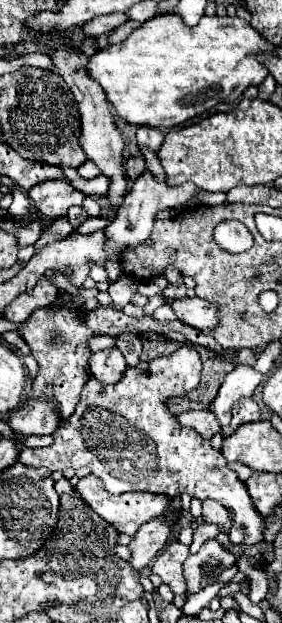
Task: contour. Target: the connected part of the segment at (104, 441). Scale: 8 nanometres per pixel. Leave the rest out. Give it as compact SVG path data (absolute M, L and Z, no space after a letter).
M182 345L178 351L140 363L136 369L128 367L126 377L122 377L122 381L114 385L102 385L94 377L90 377L86 387L82 389L82 397L74 415L68 419L66 425L60 425L54 431L52 435L54 443L42 449L28 449L28 447L22 449L18 455L18 463L26 463L26 467L42 465L48 471L64 471L66 467L78 469L82 465L88 465L92 473L104 481L106 491L110 493L148 491L148 493L166 495L168 499L174 499L186 493L198 499L214 499L222 503L226 509L230 509L232 527L228 535L232 543L254 545L264 541L266 521L262 515L258 515L258 509L252 505L246 485L228 467L214 467L214 463L226 463L222 453L214 451L210 447L210 441L202 439L194 429L182 427L174 417L170 417L170 411L166 407L166 399L182 397L200 385L200 371L202 371L200 353L194 347Z

